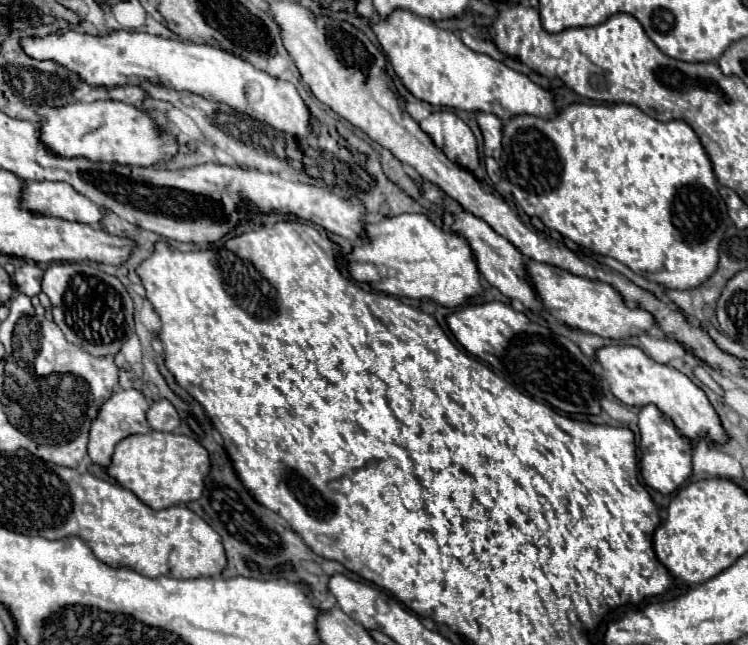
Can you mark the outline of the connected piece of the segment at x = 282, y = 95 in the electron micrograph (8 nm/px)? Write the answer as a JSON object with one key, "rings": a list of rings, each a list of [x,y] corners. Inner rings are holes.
{"rings":[[[59,30],[55,34],[37,38],[25,36],[19,46],[29,58],[53,60],[77,74],[79,80],[91,86],[127,86],[127,84],[159,84],[173,90],[189,90],[207,100],[223,102],[237,108],[251,118],[273,126],[275,130],[293,136],[309,134],[309,110],[291,82],[277,80],[263,70],[253,68],[243,58],[207,44],[193,44],[169,40],[145,32],[115,30],[107,34],[87,34],[77,30]]]}

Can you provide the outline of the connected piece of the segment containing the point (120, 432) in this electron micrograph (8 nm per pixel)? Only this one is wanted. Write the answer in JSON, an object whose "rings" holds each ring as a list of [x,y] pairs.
{"rings":[[[129,388],[129,390],[115,390],[111,394],[111,398],[99,408],[99,414],[95,418],[95,422],[91,424],[91,432],[89,432],[89,456],[91,460],[97,464],[97,466],[109,466],[111,464],[111,456],[113,456],[113,450],[117,446],[117,442],[121,442],[123,438],[131,436],[131,434],[145,434],[149,430],[147,426],[147,420],[145,420],[145,412],[147,412],[149,404],[145,400],[145,396],[135,390],[135,388]]]}

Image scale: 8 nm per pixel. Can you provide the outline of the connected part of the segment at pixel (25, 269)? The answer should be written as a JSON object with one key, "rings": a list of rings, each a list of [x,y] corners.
{"rings":[[[25,262],[21,268],[17,268],[17,272],[13,274],[13,278],[15,278],[17,292],[27,294],[31,298],[41,294],[41,278],[43,278],[41,266],[37,266],[33,262]]]}

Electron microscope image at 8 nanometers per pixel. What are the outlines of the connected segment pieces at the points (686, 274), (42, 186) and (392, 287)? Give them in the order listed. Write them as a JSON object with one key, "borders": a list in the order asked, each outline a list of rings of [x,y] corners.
{"borders":[[[[571,104],[569,108],[561,110],[557,114],[557,118],[551,118],[551,120],[523,114],[523,116],[511,118],[503,128],[503,154],[501,154],[499,164],[501,164],[505,180],[511,184],[511,192],[513,192],[517,204],[523,208],[523,212],[527,216],[537,216],[547,228],[561,232],[565,238],[589,248],[591,252],[595,252],[599,256],[609,256],[609,258],[619,260],[621,264],[629,266],[633,272],[641,274],[643,278],[647,278],[651,282],[657,282],[671,290],[691,290],[691,288],[701,286],[705,280],[709,280],[709,276],[717,270],[719,244],[721,244],[731,220],[729,220],[725,202],[719,194],[711,160],[709,160],[703,144],[699,142],[699,136],[683,120],[659,122],[659,120],[653,120],[647,114],[643,114],[633,104]]],[[[25,182],[21,208],[33,214],[99,226],[101,210],[65,182]]],[[[401,214],[395,218],[387,218],[383,222],[367,224],[367,236],[369,242],[365,242],[363,246],[355,246],[349,256],[349,272],[357,282],[367,282],[377,290],[399,298],[427,298],[445,308],[457,308],[465,304],[469,298],[483,294],[481,274],[477,270],[477,262],[467,240],[457,232],[449,234],[443,228],[435,226],[435,222],[429,216]]]]}

